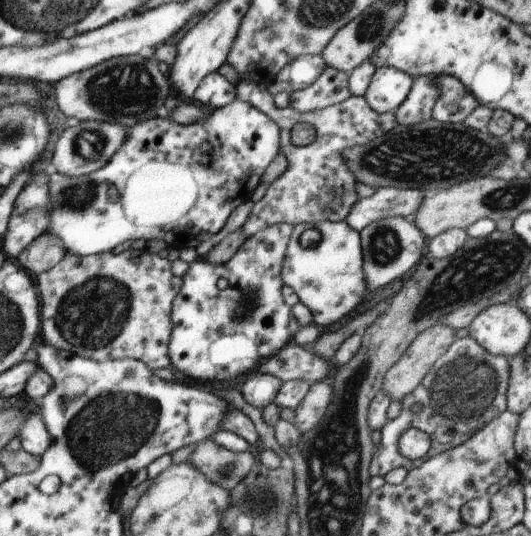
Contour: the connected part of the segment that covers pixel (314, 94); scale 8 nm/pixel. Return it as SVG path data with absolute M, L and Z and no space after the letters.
M325 67L323 74L307 88L290 93L290 107L300 113L321 110L351 97L345 71Z

